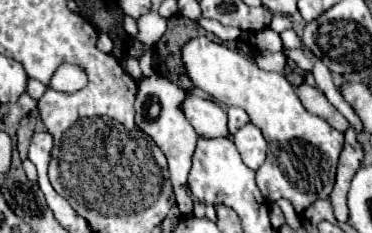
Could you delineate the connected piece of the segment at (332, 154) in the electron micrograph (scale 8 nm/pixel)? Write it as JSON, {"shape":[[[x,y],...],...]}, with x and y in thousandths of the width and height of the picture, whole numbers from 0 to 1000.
{"shape":[[[556,159],[513,167],[492,202],[492,270],[513,348],[535,382],[599,451],[659,468],[675,528],[707,562],[723,648],[718,691],[691,725],[691,794],[718,863],[750,863],[755,845],[777,854],[809,923],[820,888],[890,837],[927,588],[874,511],[815,459],[793,373],[761,313],[707,305],[675,253],[610,210],[605,193],[573,185]]]}

